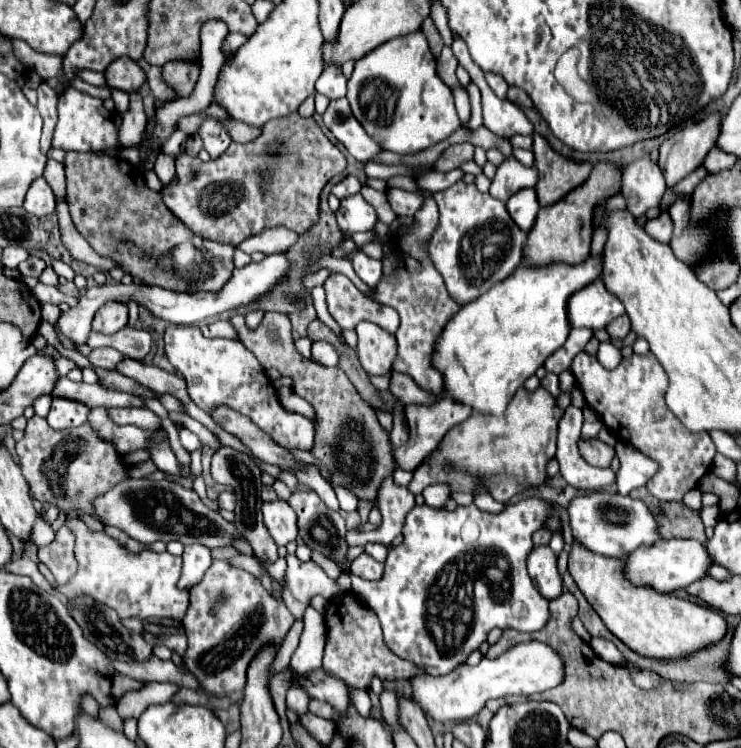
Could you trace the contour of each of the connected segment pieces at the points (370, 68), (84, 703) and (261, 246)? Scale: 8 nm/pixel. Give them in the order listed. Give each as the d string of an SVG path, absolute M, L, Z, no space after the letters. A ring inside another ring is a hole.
M421 29L389 39L361 57L347 81L347 99L363 129L383 149L393 153L417 153L429 149L461 127L453 103L453 89L439 79L435 57L431 55L427 37ZM369 81L375 81L373 91L365 93L363 87Z
M85 694L81 700L81 706L85 713L93 715L93 717L99 716L99 705L97 701L90 694Z
M265 229L265 233L253 235L247 241L243 241L239 245L239 249L249 255L255 251L261 251L265 255L273 255L273 253L287 251L291 245L297 243L297 239L299 239L299 235L289 229Z

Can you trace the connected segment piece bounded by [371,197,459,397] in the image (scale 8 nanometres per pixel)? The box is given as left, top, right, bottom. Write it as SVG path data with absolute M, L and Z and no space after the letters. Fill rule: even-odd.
M425 197L423 207L417 211L415 229L411 231L409 237L395 244L397 273L393 277L382 276L371 298L378 303L393 307L401 317L401 325L395 333L399 351L393 369L407 373L423 391L437 397L441 393L441 373L437 373L431 367L431 351L437 335L441 333L445 323L457 313L459 305L449 297L443 285L443 277L437 273L437 269L429 261L429 255L425 253L425 243L435 227L437 227L437 205L431 197Z

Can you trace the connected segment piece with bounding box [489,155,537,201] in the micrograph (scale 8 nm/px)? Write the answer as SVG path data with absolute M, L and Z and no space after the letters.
M511 155L511 157L505 157L503 163L497 167L489 193L501 201L507 201L519 189L535 187L535 183L537 183L537 169L525 167Z

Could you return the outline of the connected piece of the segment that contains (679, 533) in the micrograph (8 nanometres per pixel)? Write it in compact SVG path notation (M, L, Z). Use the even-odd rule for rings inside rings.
M643 487L633 489L631 497L645 501L649 509L653 509L657 521L661 523L661 535L665 539L697 539L701 543L707 543L705 525L701 521L699 511L689 509L683 501L675 501L675 503L657 501Z

